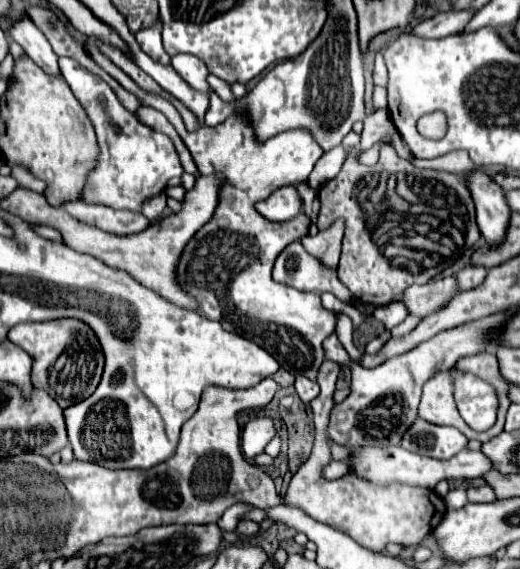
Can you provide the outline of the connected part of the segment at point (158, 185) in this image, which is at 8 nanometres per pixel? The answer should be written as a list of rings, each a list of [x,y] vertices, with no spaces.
[[[60,58],[58,62],[60,74],[86,110],[98,136],[98,160],[96,166],[88,172],[80,200],[88,204],[104,204],[114,210],[142,212],[142,206],[152,196],[166,190],[170,178],[184,174],[172,140],[166,134],[140,124],[138,118],[120,104],[112,88],[108,88],[108,84],[100,80],[100,76],[88,72],[72,58]]]

